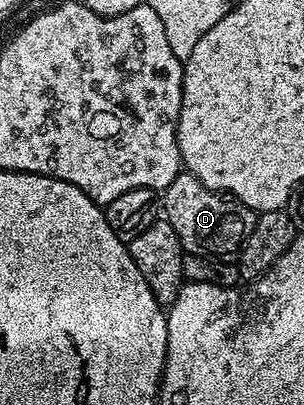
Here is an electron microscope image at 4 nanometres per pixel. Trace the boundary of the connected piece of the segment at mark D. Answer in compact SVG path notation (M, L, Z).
M185 171L178 173L176 179L161 190L160 209L166 212L163 213L164 220L172 223L172 231L176 231L186 253L215 259L230 259L242 250L248 235L252 235L256 216L255 210L249 209L235 197L204 187L196 175Z

